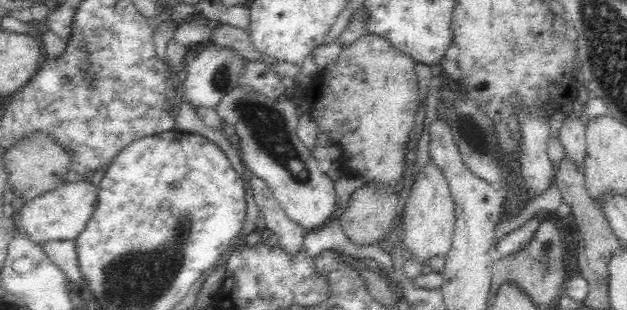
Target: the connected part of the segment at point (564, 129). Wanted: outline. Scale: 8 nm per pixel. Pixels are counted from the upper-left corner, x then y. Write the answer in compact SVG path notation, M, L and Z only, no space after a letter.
M568 114L559 130L558 138L565 148L567 159L583 171L586 158L586 133L580 119Z

